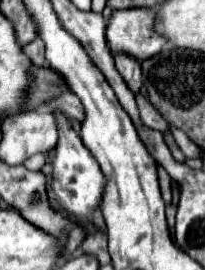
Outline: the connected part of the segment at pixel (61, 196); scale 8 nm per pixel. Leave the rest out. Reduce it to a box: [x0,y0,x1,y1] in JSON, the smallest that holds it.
[53,111,105,219]

